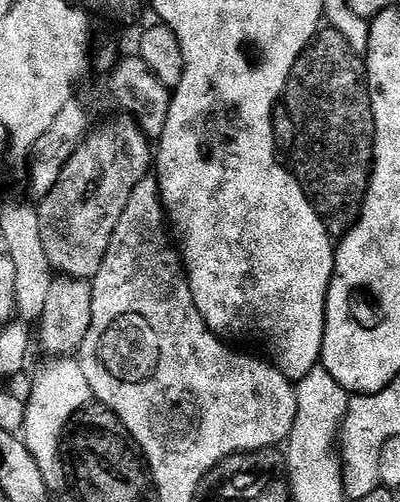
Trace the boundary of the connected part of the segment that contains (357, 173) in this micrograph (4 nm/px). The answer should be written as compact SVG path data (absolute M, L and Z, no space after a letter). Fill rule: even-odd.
M324 27L307 49L299 55L293 70L287 76L285 107L291 116L292 129L296 131L294 149L300 175L297 182L305 190L317 214L328 221L338 216L358 217L359 209L367 195L367 183L371 181L373 163L373 125L371 123L371 98L361 75L361 68L355 65L357 56L345 38L335 28Z

